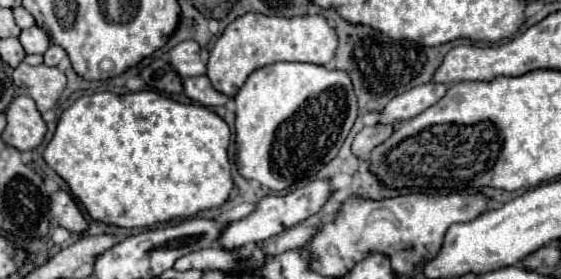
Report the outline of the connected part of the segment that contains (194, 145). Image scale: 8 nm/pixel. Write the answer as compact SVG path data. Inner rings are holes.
M104 91L80 97L60 115L56 133L44 149L44 161L70 185L90 217L130 229L186 219L204 209L220 207L234 187L228 145L230 127L222 117L202 105L178 103L156 91L126 95Z

